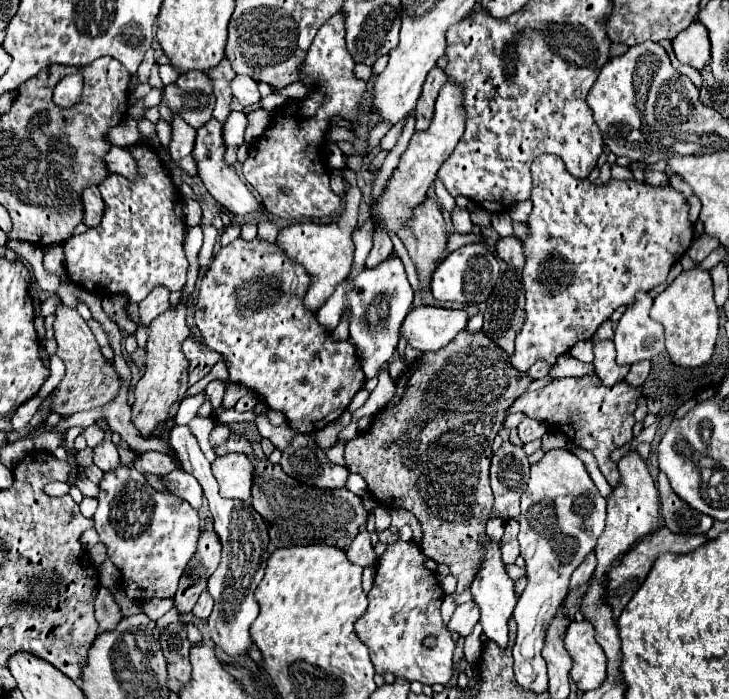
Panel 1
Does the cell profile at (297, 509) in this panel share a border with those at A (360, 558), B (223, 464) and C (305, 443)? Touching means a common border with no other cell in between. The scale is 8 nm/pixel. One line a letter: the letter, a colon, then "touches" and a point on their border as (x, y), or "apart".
A: touches (352, 541)
B: touches (251, 465)
C: touches (306, 483)

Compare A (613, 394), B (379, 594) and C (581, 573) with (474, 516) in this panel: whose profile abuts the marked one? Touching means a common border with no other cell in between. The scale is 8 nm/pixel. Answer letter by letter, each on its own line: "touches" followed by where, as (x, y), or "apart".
A: touches (515, 400)
B: touches (422, 550)
C: apart

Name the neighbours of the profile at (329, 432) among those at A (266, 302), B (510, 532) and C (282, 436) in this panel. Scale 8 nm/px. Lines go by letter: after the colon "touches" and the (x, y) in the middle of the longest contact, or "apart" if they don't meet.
A: touches (332, 421)
B: apart
C: apart

